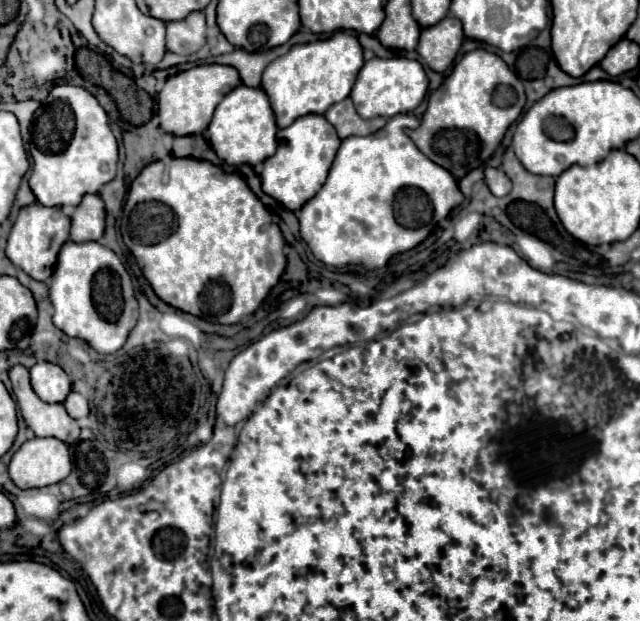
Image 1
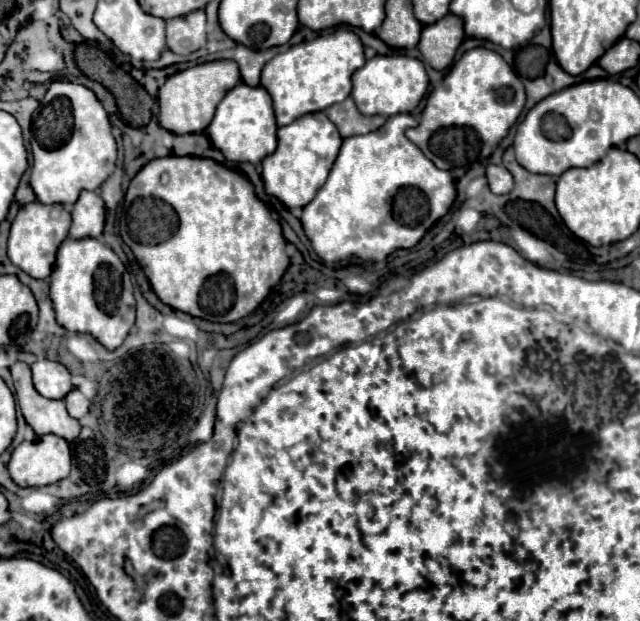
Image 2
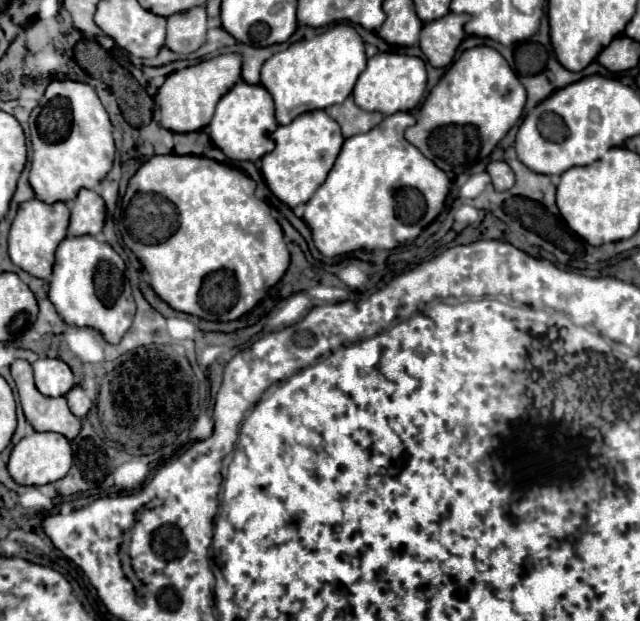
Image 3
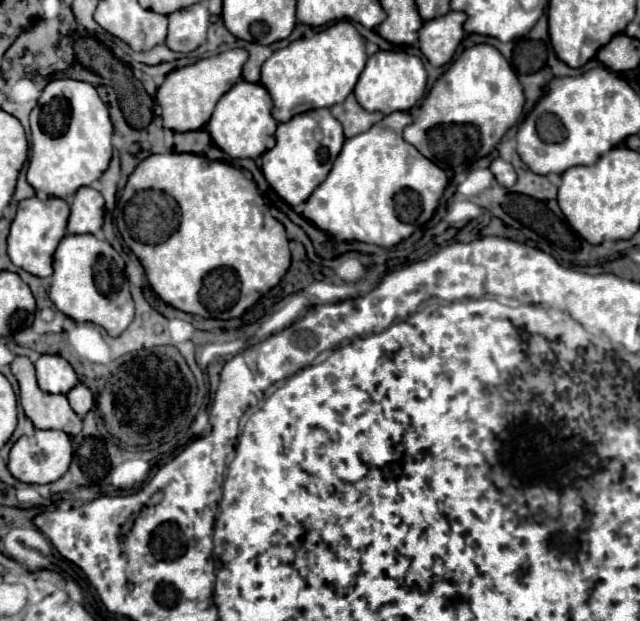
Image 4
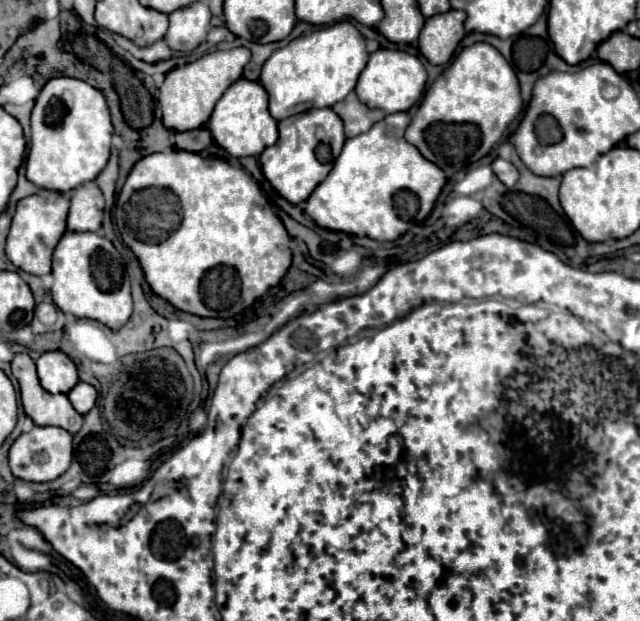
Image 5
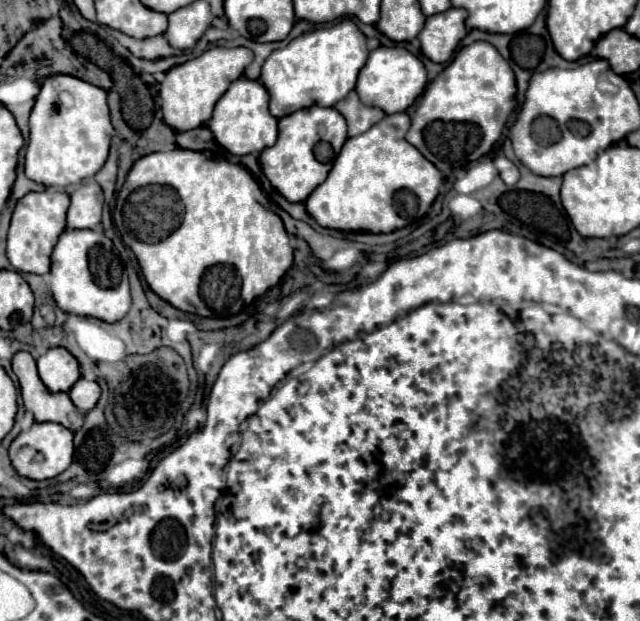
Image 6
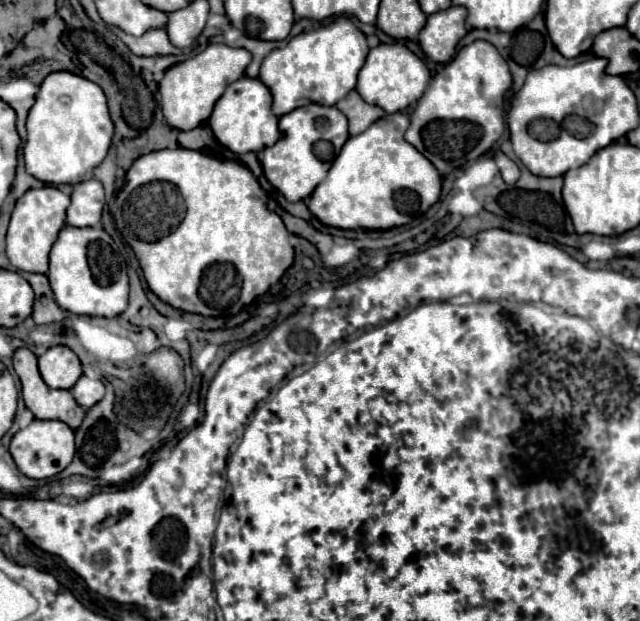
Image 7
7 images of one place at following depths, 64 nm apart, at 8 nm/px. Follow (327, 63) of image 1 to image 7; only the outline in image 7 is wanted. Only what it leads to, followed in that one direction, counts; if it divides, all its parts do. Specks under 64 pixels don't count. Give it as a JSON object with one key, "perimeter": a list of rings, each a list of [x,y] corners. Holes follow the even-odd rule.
{"perimeter":[[[338,16],[320,28],[300,32],[284,48],[272,50],[262,62],[260,80],[272,92],[274,114],[284,116],[310,102],[334,106],[356,86],[356,76],[368,56],[368,50],[366,36],[346,16]]]}

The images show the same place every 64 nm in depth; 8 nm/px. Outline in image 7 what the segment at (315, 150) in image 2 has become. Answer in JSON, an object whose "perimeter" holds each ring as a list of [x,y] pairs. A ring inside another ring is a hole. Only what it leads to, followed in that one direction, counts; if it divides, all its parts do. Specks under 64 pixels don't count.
{"perimeter":[[[308,104],[304,108],[296,108],[284,116],[280,116],[278,122],[282,130],[282,138],[270,146],[264,148],[258,158],[262,162],[263,173],[268,182],[278,188],[286,200],[298,202],[312,194],[312,190],[326,178],[332,162],[326,162],[322,158],[316,158],[312,146],[318,140],[328,140],[334,146],[334,154],[340,152],[344,142],[348,140],[348,118],[336,108],[336,106],[320,106],[320,104]]]}

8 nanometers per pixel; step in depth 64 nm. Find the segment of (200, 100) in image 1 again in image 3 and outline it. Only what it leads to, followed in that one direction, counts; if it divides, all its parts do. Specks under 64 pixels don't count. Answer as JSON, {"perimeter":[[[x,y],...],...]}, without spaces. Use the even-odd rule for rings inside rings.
{"perimeter":[[[220,54],[210,60],[202,60],[196,66],[172,72],[156,94],[160,106],[162,126],[172,132],[196,132],[206,128],[214,116],[218,100],[240,80],[240,54]]]}

